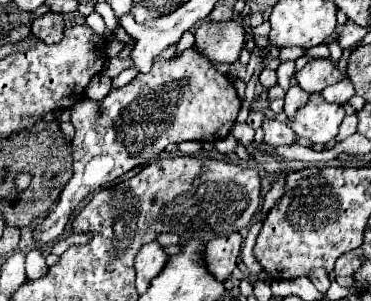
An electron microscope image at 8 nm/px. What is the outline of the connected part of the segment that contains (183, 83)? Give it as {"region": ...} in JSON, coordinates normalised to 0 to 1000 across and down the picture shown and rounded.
{"region":[[[501,163],[464,196],[420,203],[410,216],[404,243],[394,243],[394,249],[377,243],[345,282],[334,282],[313,302],[296,302],[275,342],[248,336],[248,329],[210,336],[210,349],[194,355],[194,395],[189,395],[205,429],[205,449],[194,462],[199,581],[183,601],[183,615],[173,621],[151,694],[92,754],[92,794],[102,807],[135,807],[135,801],[156,794],[167,781],[189,714],[199,708],[199,694],[232,648],[264,635],[286,608],[334,581],[340,568],[420,528],[431,508],[442,508],[442,495],[453,482],[491,475],[491,468],[566,468],[566,475],[577,475],[588,462],[604,462],[625,435],[625,415],[636,409],[647,349],[652,349],[652,336],[636,316],[625,262],[615,249],[598,249],[593,236],[582,236],[582,223],[561,196],[550,196],[539,176],[528,176],[523,163]]]}

